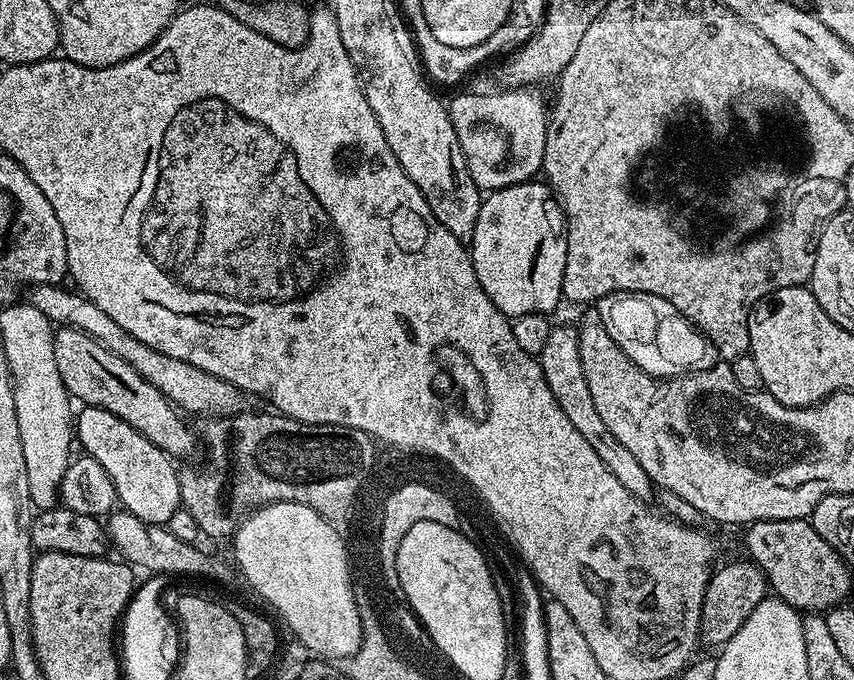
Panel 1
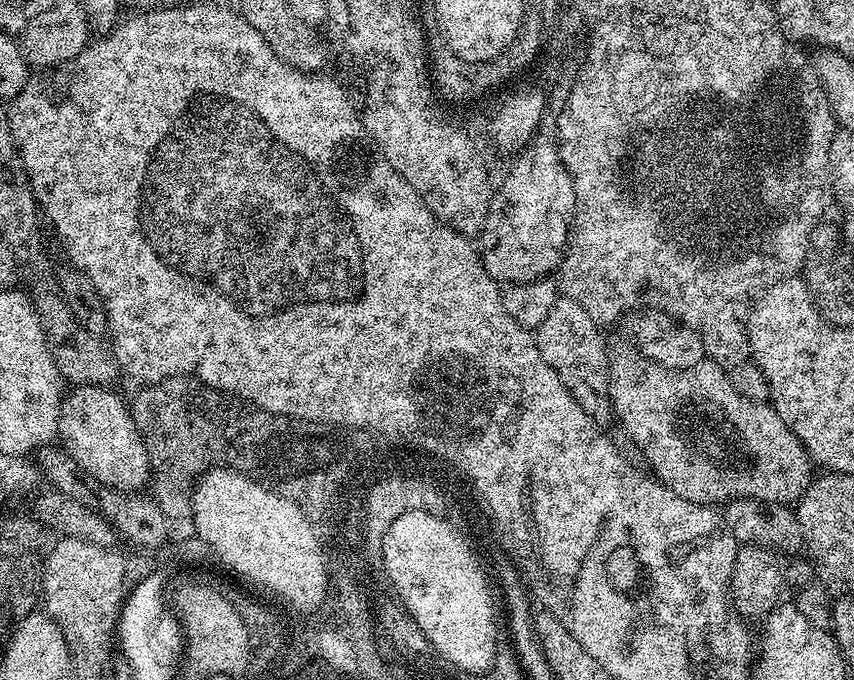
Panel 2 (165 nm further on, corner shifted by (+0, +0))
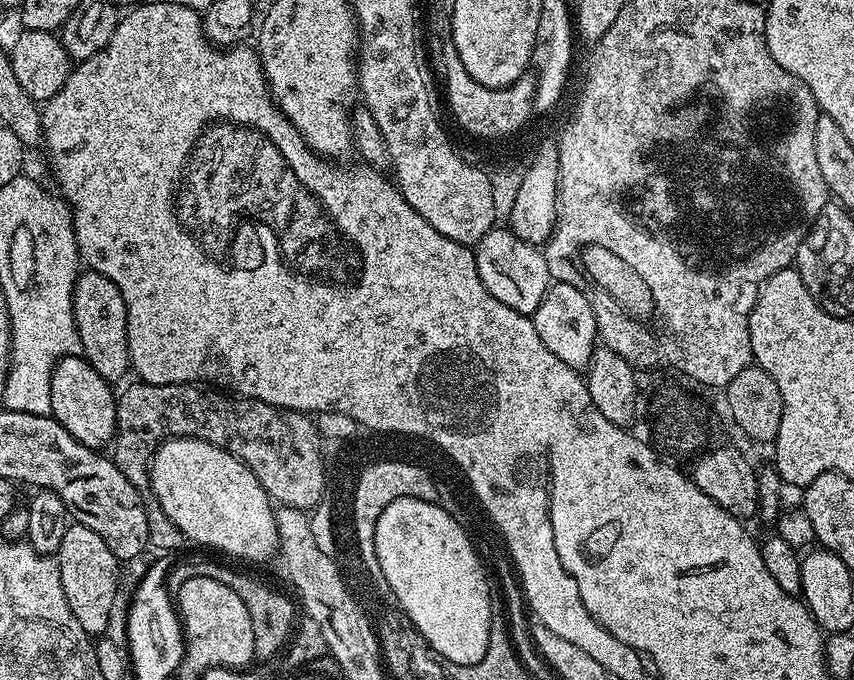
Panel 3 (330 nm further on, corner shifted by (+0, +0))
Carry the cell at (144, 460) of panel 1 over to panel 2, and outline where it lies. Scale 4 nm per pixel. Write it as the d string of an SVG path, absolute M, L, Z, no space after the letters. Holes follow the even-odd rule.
M86 384L71 389L72 393L65 395L60 401L60 427L58 429L58 440L65 452L71 456L77 469L89 481L97 480L97 485L114 488L117 492L136 494L140 488L149 483L150 469L148 466L148 455L146 446L138 434L138 430L132 421L131 407L113 389L108 386L97 386Z

